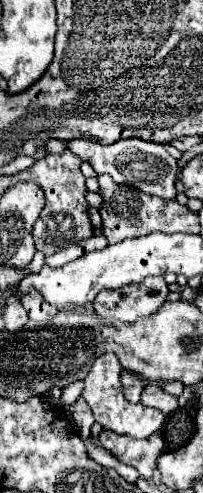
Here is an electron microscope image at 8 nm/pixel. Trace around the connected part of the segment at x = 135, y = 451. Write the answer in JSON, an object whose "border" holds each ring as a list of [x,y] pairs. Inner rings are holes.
{"border":[[[101,431],[101,447],[111,451],[119,461],[135,467],[141,477],[151,477],[157,467],[157,459],[163,453],[163,435],[155,433],[147,439],[133,439],[129,435],[117,435],[113,431]]]}

